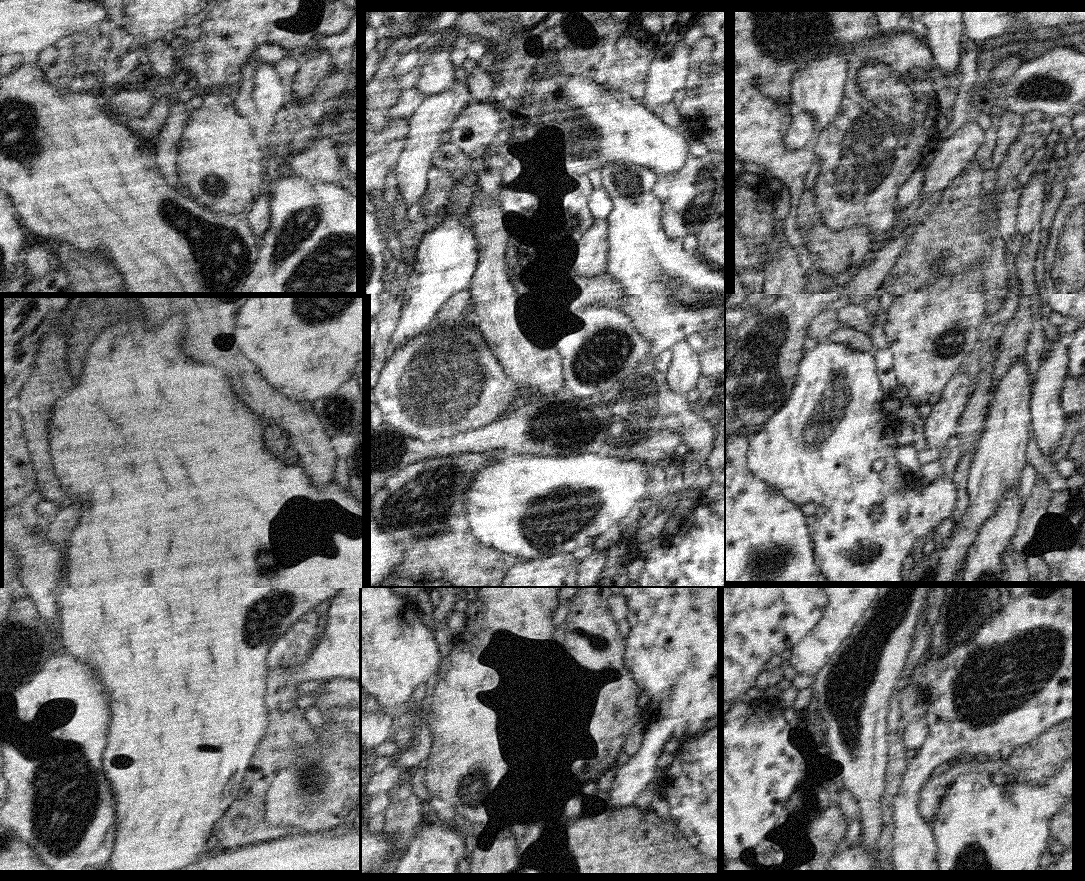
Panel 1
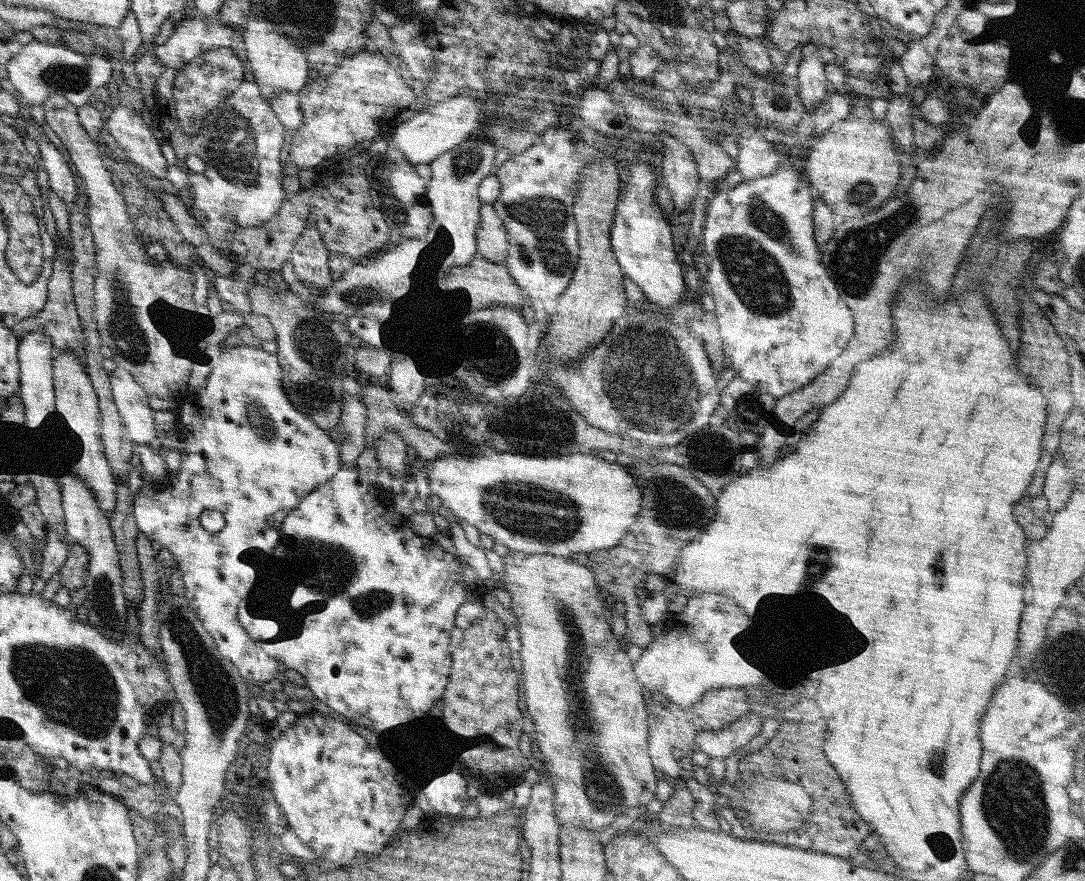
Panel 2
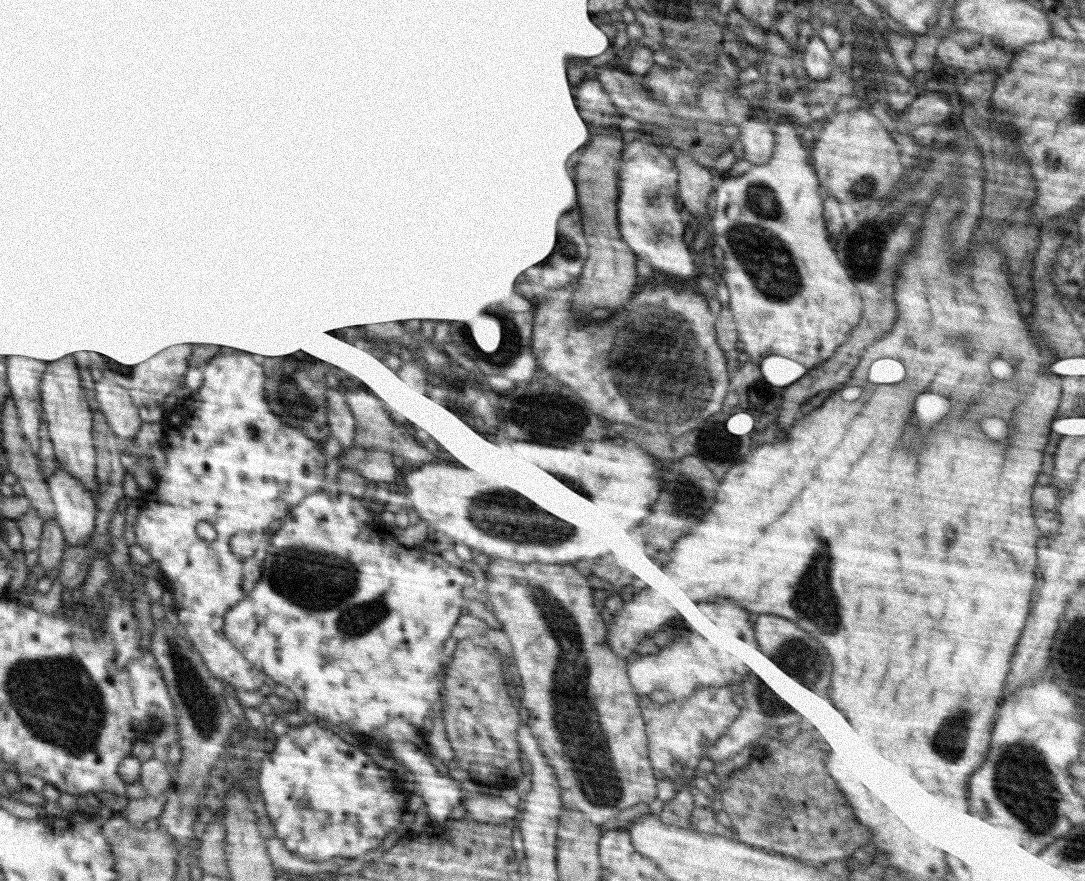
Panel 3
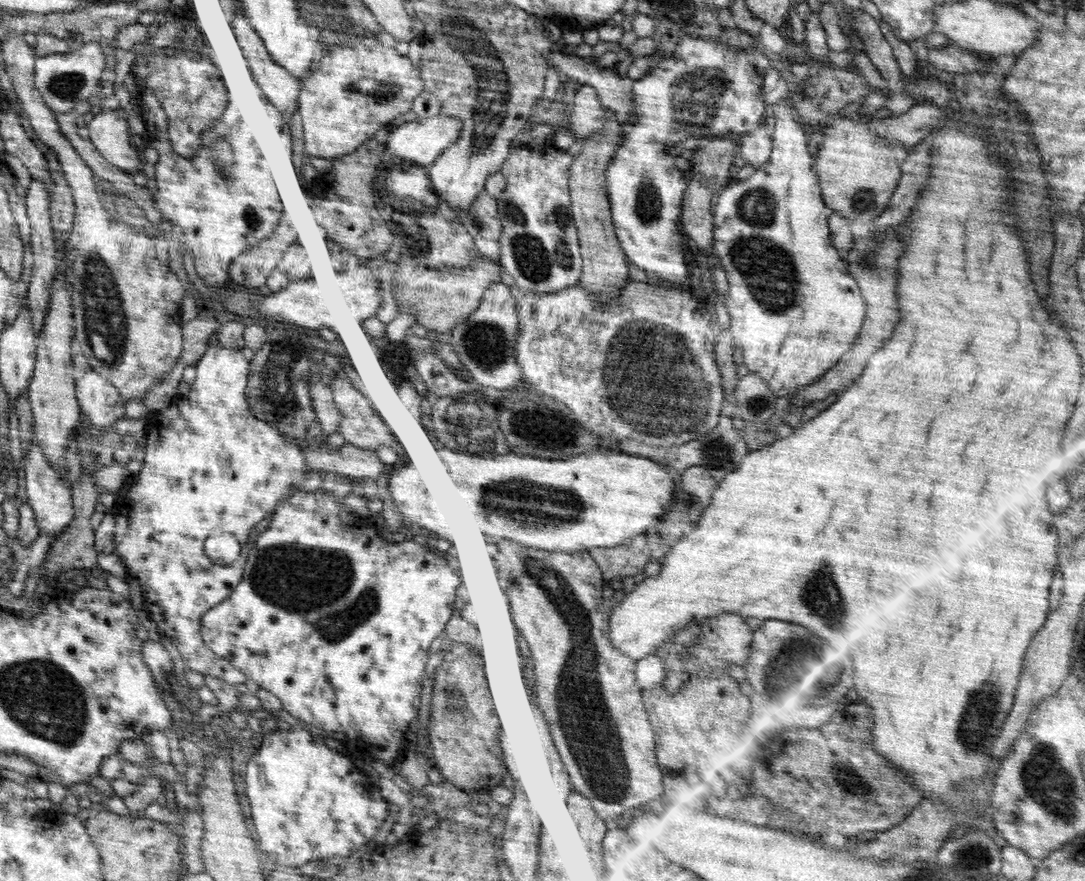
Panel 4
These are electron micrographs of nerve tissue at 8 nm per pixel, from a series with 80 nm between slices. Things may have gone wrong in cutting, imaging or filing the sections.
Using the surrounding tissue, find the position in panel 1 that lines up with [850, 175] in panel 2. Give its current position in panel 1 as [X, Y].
[228, 172]

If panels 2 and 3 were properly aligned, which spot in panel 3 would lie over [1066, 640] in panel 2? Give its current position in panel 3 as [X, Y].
[1075, 629]

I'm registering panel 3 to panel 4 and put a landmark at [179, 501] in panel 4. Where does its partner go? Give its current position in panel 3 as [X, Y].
[199, 497]

